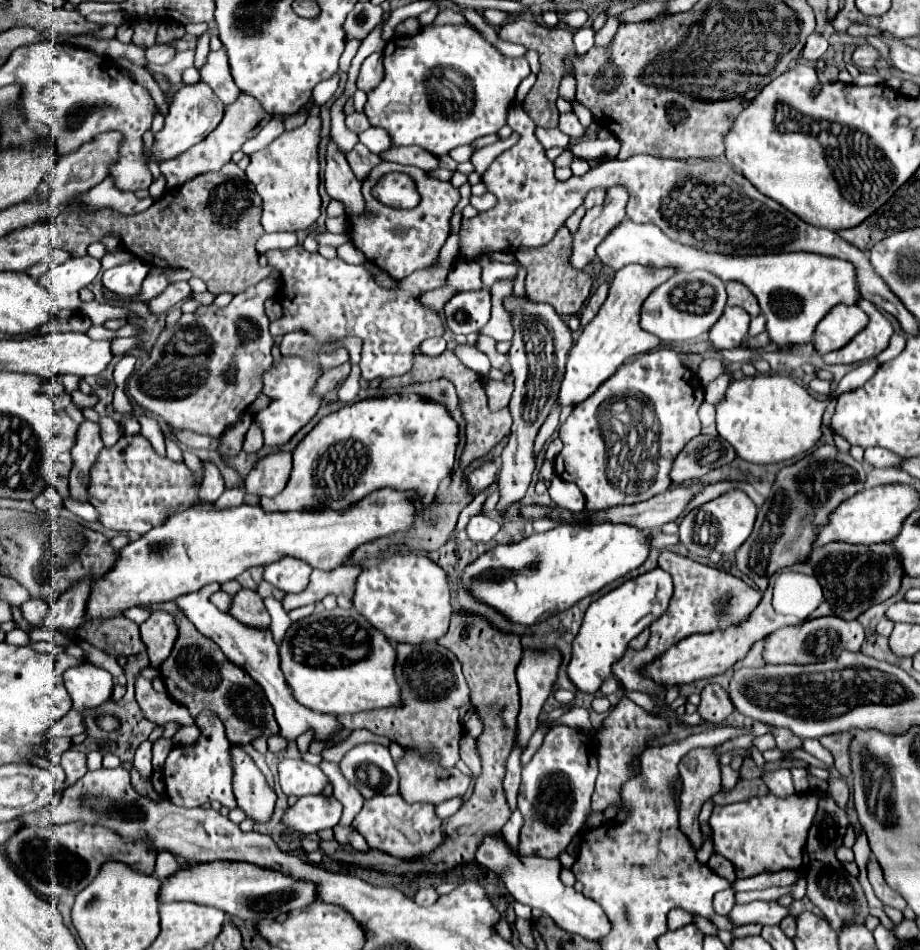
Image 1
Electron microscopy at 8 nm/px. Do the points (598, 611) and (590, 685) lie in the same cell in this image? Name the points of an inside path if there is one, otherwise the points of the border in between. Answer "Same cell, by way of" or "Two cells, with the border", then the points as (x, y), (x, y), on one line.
Same cell, by way of (590, 674)

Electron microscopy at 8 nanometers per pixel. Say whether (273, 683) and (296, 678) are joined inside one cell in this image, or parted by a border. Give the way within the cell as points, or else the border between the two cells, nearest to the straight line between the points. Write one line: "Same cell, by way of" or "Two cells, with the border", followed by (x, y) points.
Two cells, with the border (278, 644), (280, 669), (287, 686), (290, 688), (291, 694), (294, 696), (295, 702), (301, 703), (304, 707), (307, 707), (307, 710), (338, 717)

